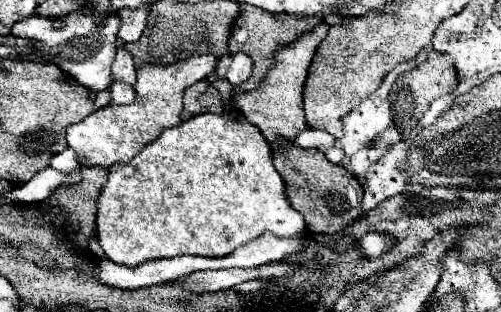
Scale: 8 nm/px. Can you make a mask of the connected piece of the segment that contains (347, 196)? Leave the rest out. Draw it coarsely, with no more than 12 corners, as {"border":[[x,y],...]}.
{"border":[[279,140],[275,170],[309,232],[361,216],[363,186],[317,148]]}

